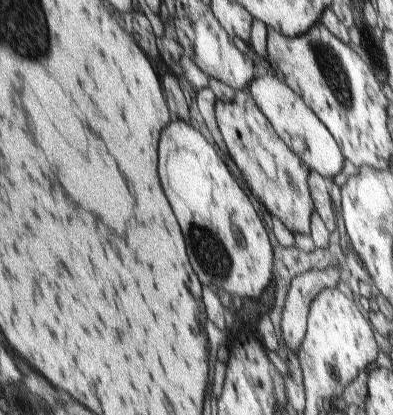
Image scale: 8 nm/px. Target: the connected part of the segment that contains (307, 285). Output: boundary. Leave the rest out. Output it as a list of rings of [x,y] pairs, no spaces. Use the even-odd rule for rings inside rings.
[[[342,266],[329,270],[307,270],[291,281],[285,306],[282,310],[282,335],[285,346],[298,354],[303,338],[307,336],[307,318],[311,302],[324,288],[335,287],[340,282]]]

